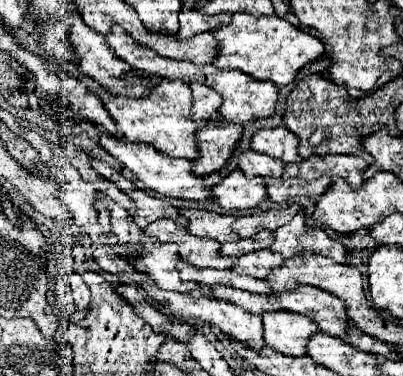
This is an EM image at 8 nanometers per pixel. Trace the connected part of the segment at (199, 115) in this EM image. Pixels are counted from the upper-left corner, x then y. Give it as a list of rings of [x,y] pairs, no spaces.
[[[190,83],[192,87],[192,119],[196,123],[208,121],[218,113],[220,95],[214,89],[208,89],[204,83]]]

